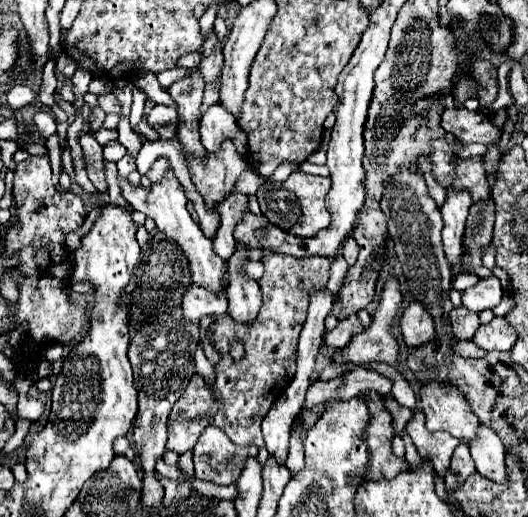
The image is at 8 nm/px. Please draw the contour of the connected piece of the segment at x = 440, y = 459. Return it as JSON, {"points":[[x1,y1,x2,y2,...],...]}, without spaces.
{"points":[[414,410,410,422,406,424,406,432,412,438,418,454,424,460,432,462,438,476,444,476,450,464,450,456,460,440,450,436,448,432,430,432,424,426,424,414,420,410]]}

